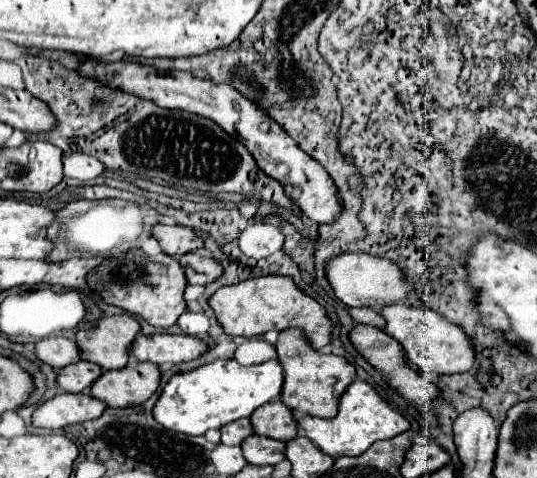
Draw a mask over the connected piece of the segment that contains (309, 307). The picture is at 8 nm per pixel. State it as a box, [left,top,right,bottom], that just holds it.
[209,276,331,350]

